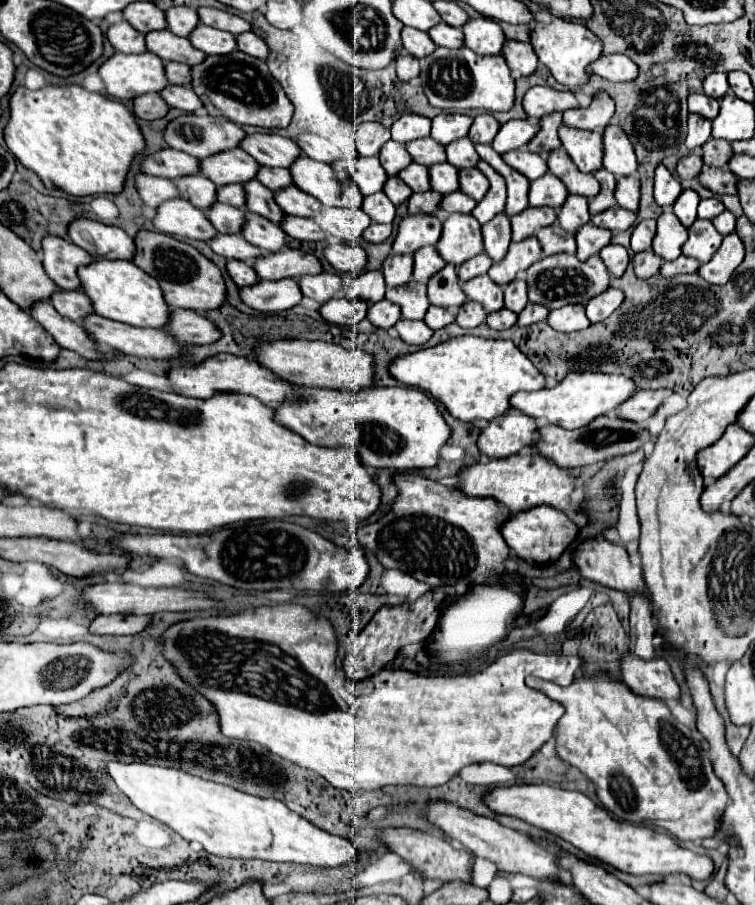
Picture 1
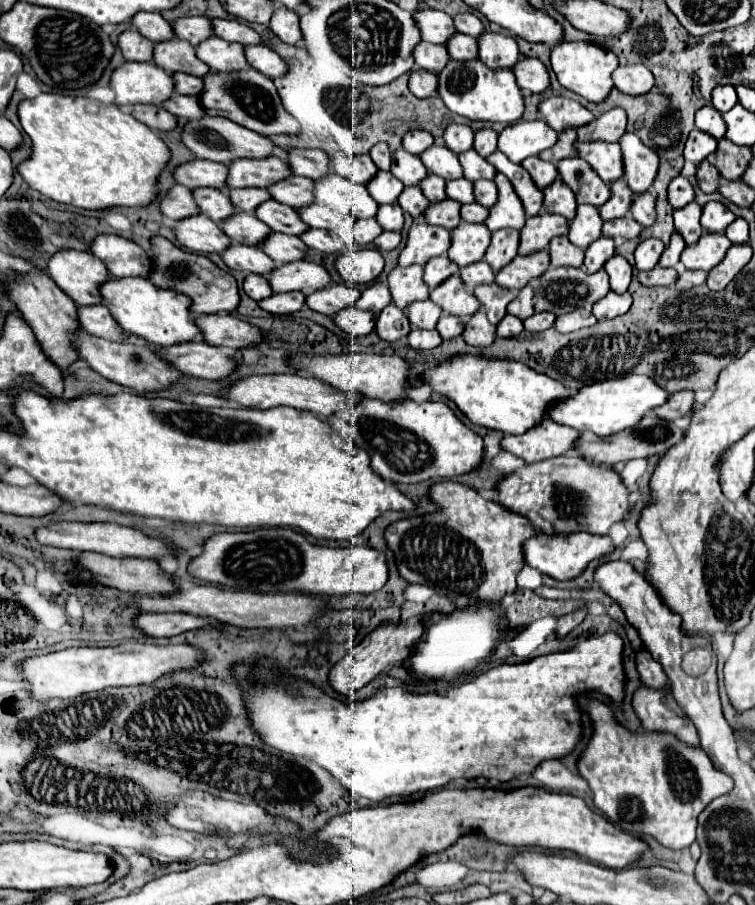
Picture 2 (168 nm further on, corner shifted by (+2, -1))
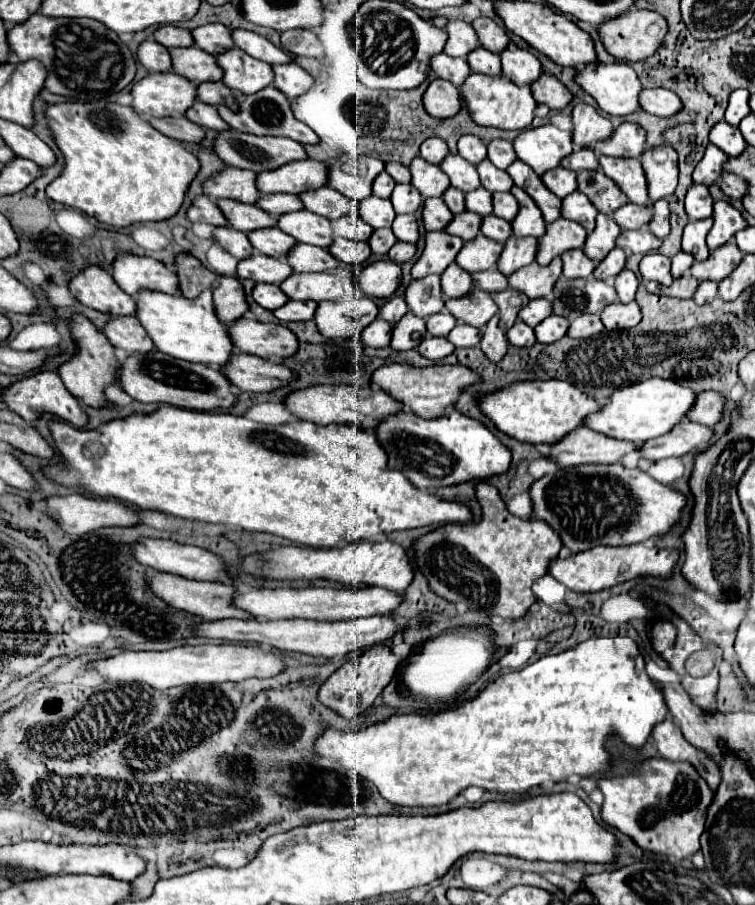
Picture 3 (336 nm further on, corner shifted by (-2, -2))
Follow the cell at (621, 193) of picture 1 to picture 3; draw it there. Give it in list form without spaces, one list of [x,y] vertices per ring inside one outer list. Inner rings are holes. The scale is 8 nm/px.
[[[666,200],[654,202],[654,218],[648,224],[648,230],[660,240],[664,240],[670,234],[670,206]]]

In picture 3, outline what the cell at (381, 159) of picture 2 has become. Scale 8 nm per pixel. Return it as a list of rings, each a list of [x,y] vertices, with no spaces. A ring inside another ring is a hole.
[[[394,162],[394,164],[386,164],[386,172],[388,172],[398,184],[408,184],[408,182],[412,180],[410,170],[408,170],[406,166],[398,164],[398,162]]]

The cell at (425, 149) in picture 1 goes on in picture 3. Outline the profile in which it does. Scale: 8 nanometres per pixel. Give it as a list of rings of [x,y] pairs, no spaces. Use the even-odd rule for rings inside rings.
[[[448,154],[448,158],[444,158],[440,168],[448,174],[452,186],[460,188],[462,192],[472,192],[472,190],[482,186],[480,178],[478,178],[478,172],[476,172],[476,166],[466,162],[462,156]]]

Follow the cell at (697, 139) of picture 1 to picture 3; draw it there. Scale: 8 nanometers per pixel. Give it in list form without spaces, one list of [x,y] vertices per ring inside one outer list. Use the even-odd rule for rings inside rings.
[[[708,144],[704,158],[700,160],[700,164],[694,170],[694,182],[704,184],[704,186],[716,184],[722,176],[722,166],[726,160],[728,160],[728,156],[724,152],[720,152],[720,150],[716,150],[716,146]]]

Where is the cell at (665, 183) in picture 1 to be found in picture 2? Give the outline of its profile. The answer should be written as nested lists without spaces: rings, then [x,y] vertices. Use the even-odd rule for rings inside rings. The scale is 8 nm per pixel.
[[[682,175],[674,177],[668,185],[668,203],[674,207],[674,209],[680,209],[684,207],[688,201],[694,201],[694,189],[692,185],[688,183],[688,179],[684,179]]]

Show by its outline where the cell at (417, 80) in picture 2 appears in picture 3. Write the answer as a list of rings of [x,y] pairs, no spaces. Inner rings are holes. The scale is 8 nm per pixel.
[[[436,78],[434,82],[430,82],[430,86],[424,94],[424,108],[434,118],[444,120],[444,118],[456,116],[462,108],[462,98],[460,98],[458,88],[452,86],[452,82],[448,82],[448,80]]]

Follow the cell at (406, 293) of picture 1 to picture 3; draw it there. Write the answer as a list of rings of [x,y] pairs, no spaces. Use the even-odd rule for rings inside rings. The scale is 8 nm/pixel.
[[[442,310],[442,314],[434,314],[432,318],[426,320],[426,328],[428,328],[430,336],[446,338],[454,326],[456,326],[456,318],[452,314],[448,314],[446,310]]]

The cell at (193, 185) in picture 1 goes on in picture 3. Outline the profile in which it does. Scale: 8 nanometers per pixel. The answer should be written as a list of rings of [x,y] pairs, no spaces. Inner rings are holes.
[[[220,200],[218,202],[220,210],[224,212],[228,224],[240,232],[252,232],[258,228],[272,228],[276,226],[278,218],[264,212],[262,208],[254,206],[254,204],[242,204],[242,202],[228,202],[228,200]]]

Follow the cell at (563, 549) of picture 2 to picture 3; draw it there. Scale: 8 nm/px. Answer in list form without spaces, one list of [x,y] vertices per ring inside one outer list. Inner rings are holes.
[[[644,544],[610,546],[610,548],[600,546],[600,548],[574,554],[572,558],[568,558],[568,562],[554,560],[550,566],[550,574],[574,592],[600,592],[600,590],[606,590],[616,584],[636,580],[642,576],[668,580],[672,576],[678,556],[680,556],[678,548],[658,548],[658,546],[644,546]]]

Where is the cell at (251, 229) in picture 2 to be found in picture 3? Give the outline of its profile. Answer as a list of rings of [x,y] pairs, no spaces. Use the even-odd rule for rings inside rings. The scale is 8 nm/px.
[[[278,226],[276,228],[262,228],[262,230],[254,230],[248,234],[250,244],[264,256],[272,256],[272,258],[280,258],[286,260],[288,252],[292,250],[292,246],[296,246],[298,242],[284,234]]]

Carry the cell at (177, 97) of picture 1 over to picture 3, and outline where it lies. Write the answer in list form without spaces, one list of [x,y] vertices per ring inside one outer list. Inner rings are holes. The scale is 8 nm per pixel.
[[[196,102],[196,106],[192,106],[192,110],[188,110],[186,118],[192,120],[192,122],[196,122],[202,128],[210,128],[210,130],[230,130],[230,126],[220,118],[218,108],[216,106],[208,106],[204,102]]]

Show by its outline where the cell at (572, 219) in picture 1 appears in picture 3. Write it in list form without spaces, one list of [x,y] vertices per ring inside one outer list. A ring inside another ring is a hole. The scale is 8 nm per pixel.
[[[598,214],[596,230],[588,234],[588,242],[584,244],[584,254],[596,262],[604,260],[606,254],[616,246],[616,238],[620,234],[622,234],[622,228],[616,226],[616,222],[610,216]]]

